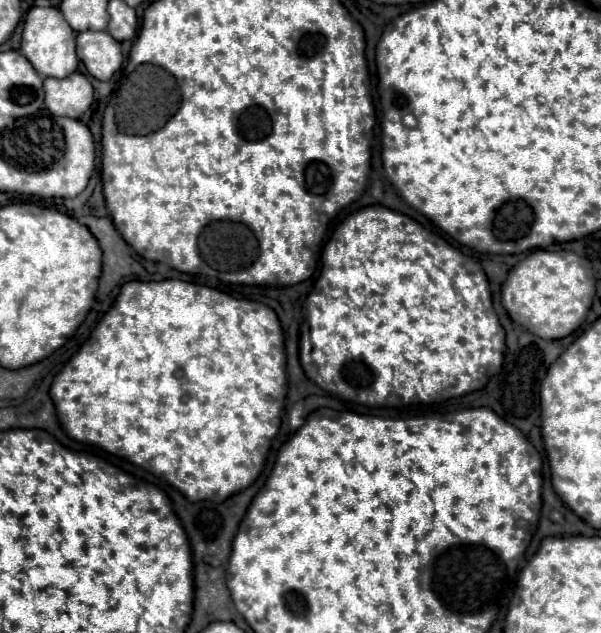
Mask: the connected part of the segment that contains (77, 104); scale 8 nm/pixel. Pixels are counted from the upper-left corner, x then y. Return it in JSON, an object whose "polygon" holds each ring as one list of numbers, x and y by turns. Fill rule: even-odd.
{"polygon":[[72,73,66,79,44,79,46,107,52,115,80,119,94,101,90,81,82,73]]}

